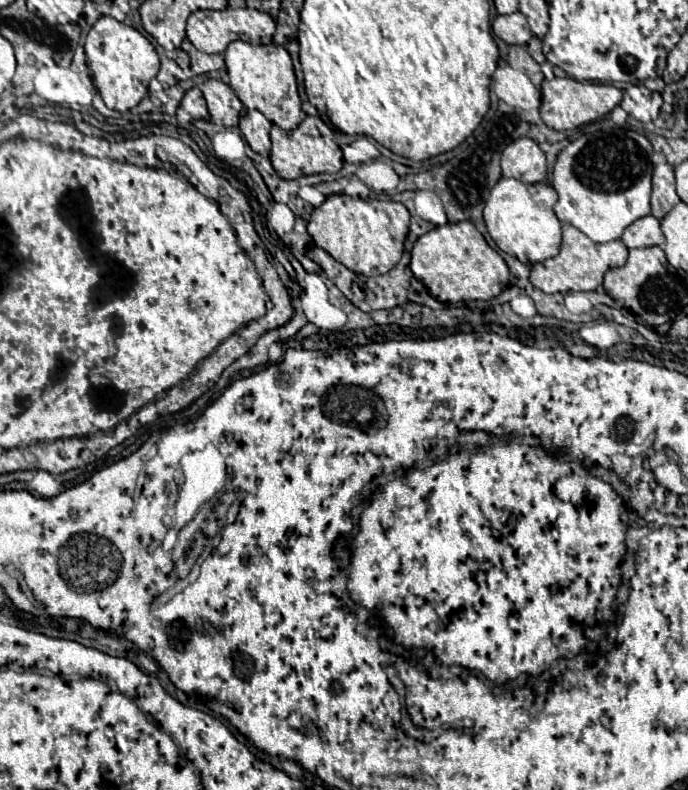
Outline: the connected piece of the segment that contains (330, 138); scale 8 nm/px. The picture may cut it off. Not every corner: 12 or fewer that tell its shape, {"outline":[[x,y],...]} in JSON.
{"outline":[[319,116],[271,128],[271,164],[285,180],[343,166]]}

